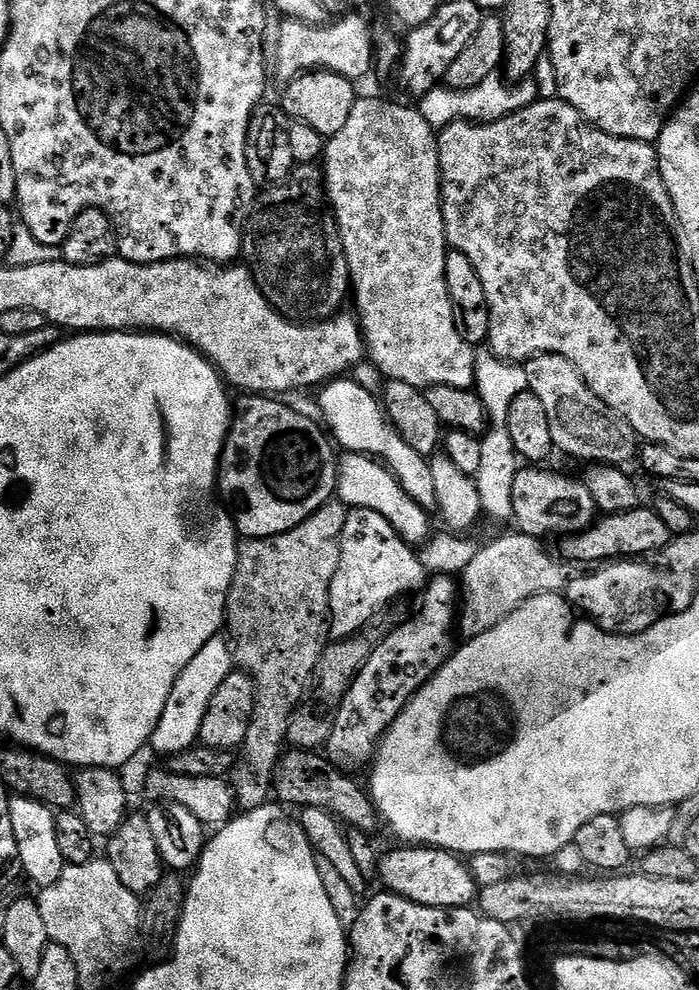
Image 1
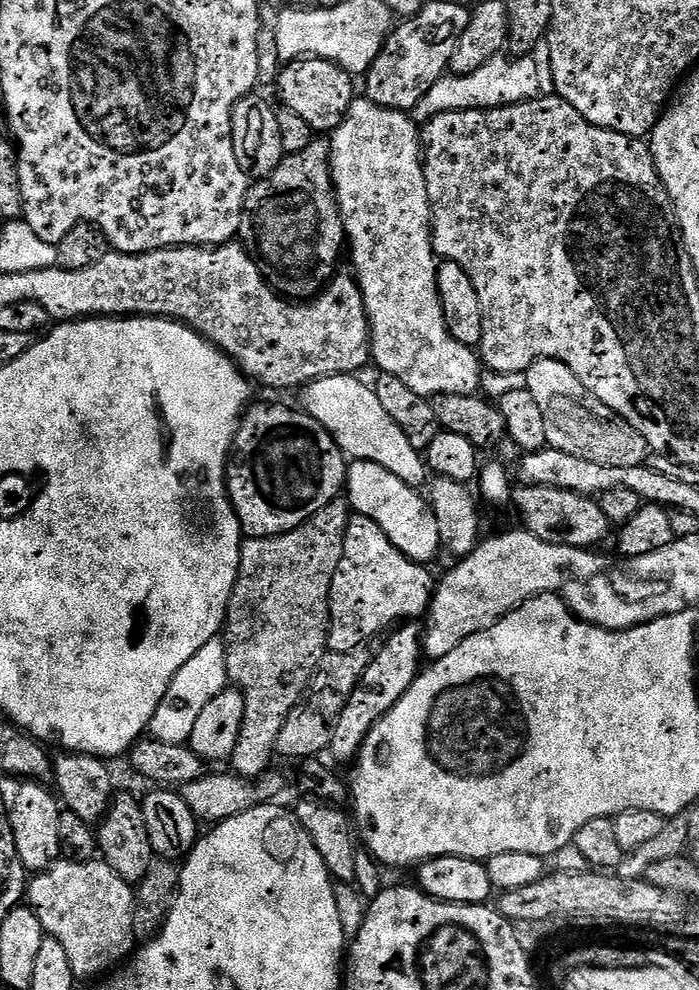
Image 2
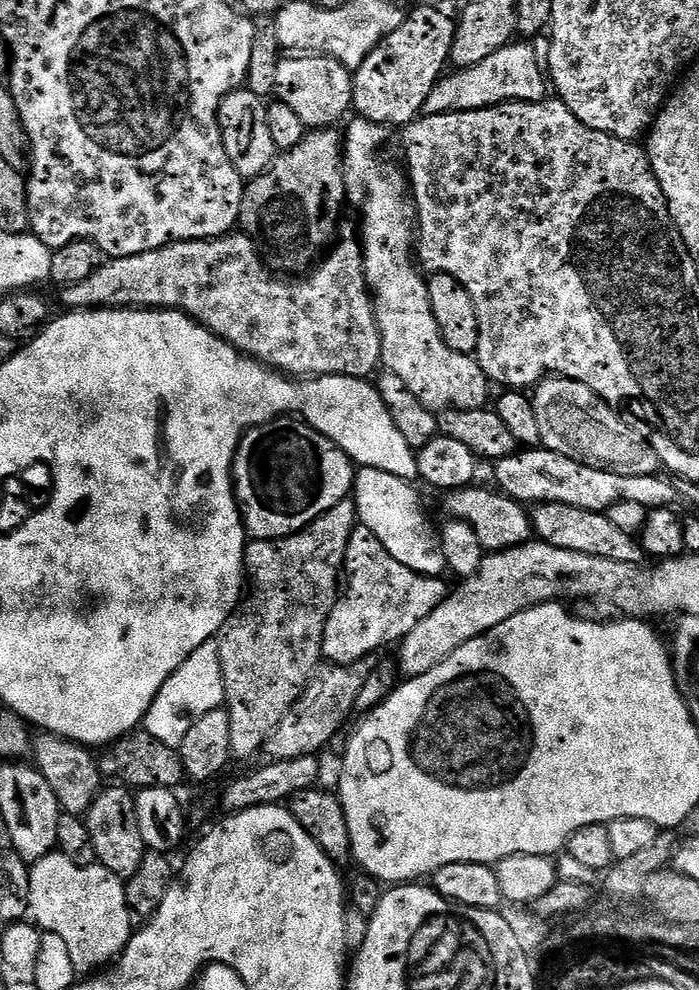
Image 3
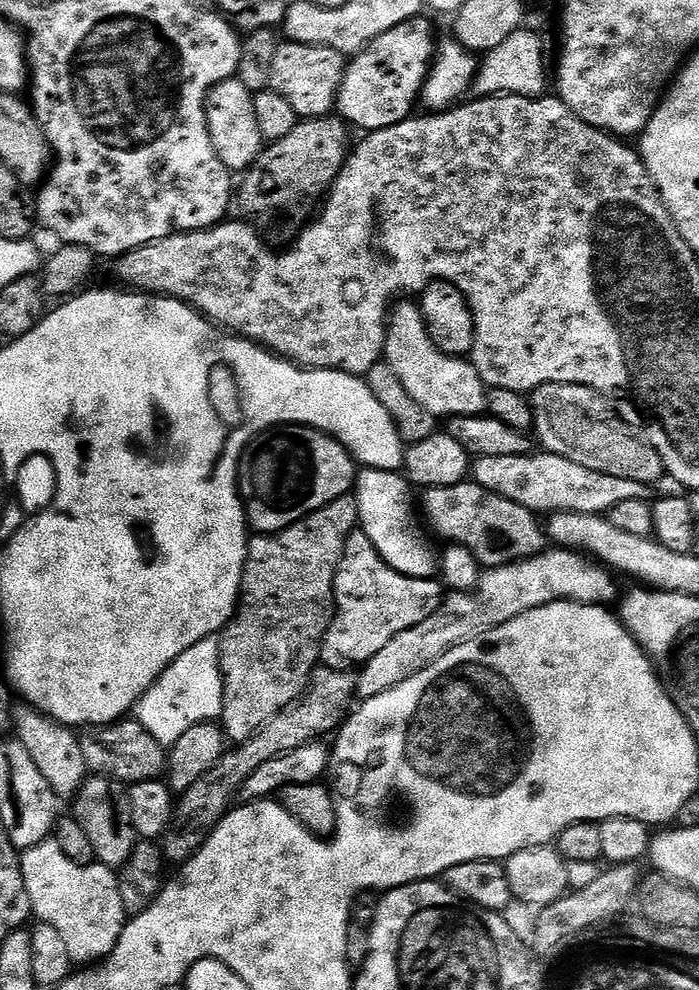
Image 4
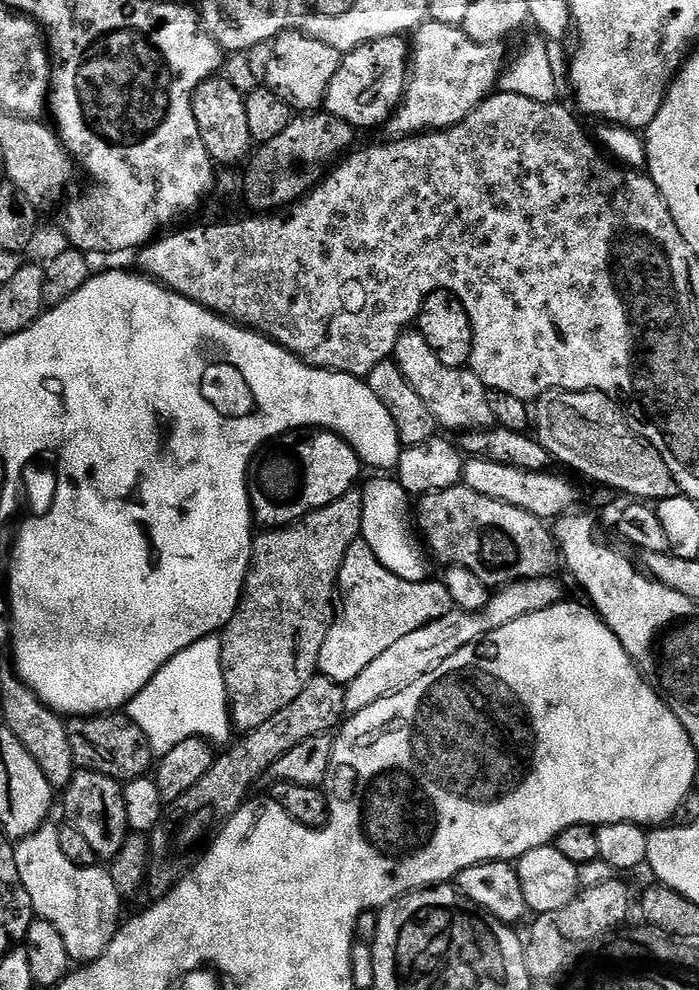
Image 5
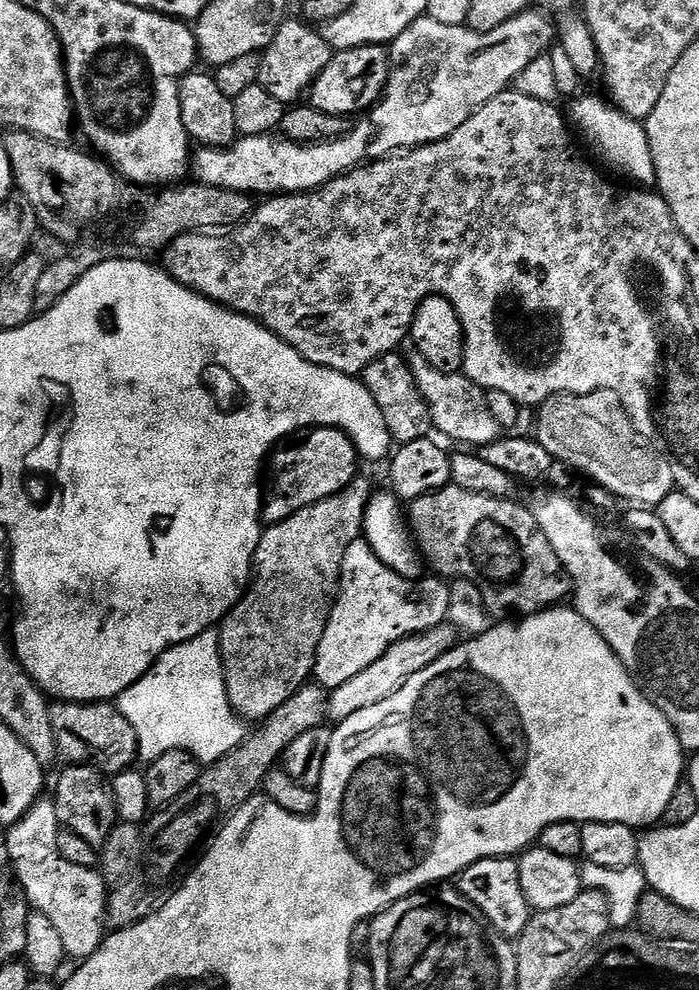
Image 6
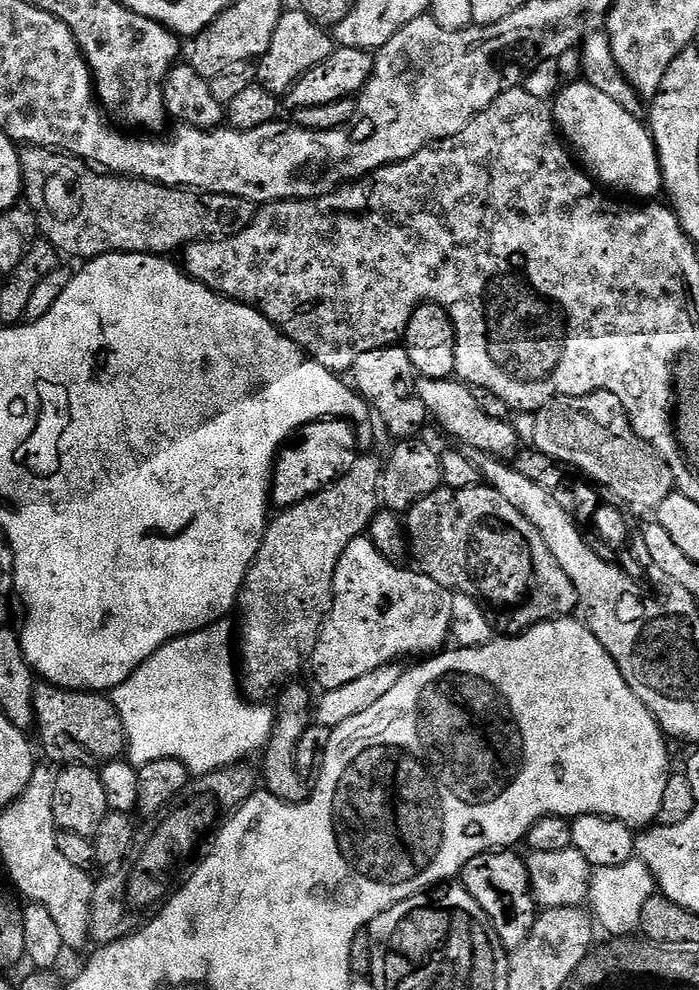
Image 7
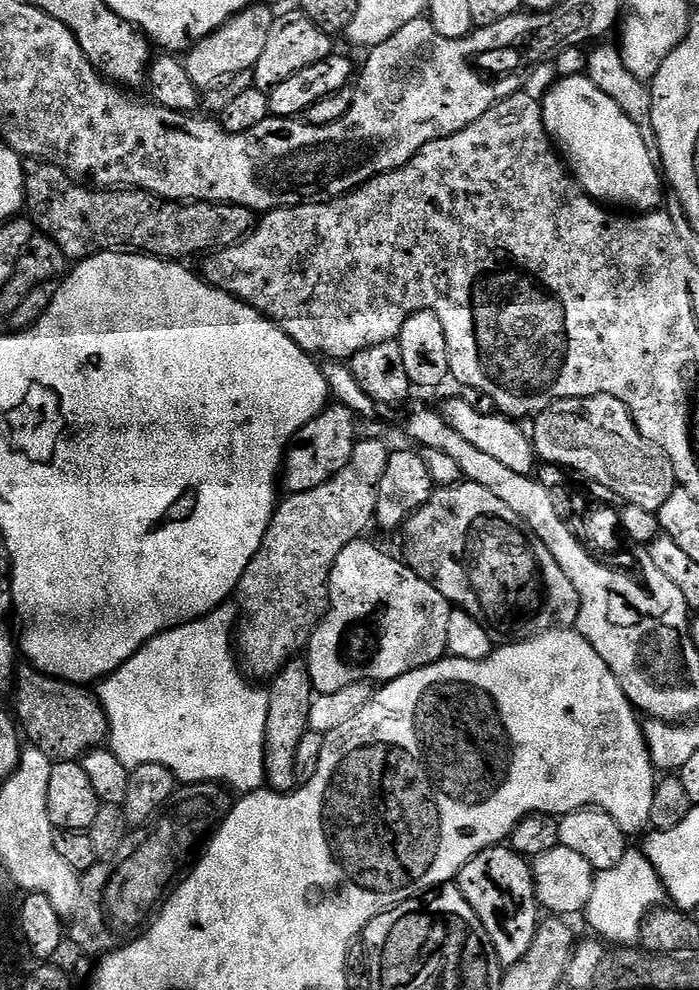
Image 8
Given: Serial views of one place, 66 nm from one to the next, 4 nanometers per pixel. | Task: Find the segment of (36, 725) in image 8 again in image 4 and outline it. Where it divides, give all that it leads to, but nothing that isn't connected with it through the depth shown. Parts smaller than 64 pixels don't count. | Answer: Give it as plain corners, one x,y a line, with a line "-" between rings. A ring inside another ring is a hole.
125,718
117,723
97,727
83,737
82,743
89,773
119,780
125,786
138,782
161,779
168,767
168,752
135,718

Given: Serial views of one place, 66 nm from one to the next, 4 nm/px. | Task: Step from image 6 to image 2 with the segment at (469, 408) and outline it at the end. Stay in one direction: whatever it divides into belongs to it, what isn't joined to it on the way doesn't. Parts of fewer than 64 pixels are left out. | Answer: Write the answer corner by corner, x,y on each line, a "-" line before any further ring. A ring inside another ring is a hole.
367,98
353,99
348,117
331,133
332,181
342,214
346,248
352,252
351,271
362,290
372,335
371,359
383,374
394,374
426,397
444,394
474,396
480,389
482,361
458,342
446,326
436,281
438,257
432,245
432,203
424,173
422,132
409,113
383,108

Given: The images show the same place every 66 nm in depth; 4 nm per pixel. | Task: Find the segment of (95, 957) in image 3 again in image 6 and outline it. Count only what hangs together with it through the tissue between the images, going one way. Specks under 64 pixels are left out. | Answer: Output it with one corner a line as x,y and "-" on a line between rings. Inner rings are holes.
41,798
17,824
7,829
8,849
15,879
24,887
29,905
54,922
62,938
65,957
72,959
73,956
76,962
83,962
104,943
110,888
96,868
74,866
62,858
58,850
61,830
55,799

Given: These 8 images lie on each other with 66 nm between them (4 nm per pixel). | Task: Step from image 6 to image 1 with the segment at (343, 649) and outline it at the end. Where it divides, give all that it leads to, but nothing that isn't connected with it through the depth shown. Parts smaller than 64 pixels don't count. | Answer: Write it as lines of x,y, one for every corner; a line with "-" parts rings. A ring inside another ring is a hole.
348,508
346,526
342,526
340,535
340,557
338,570
334,570
334,582
330,582
328,597
328,619
330,621
330,636
333,641
349,640
351,636
359,636
364,628
391,600
404,596
407,592
419,593
426,584
426,571
420,561
417,549
407,544
394,530
394,526
382,514
365,508

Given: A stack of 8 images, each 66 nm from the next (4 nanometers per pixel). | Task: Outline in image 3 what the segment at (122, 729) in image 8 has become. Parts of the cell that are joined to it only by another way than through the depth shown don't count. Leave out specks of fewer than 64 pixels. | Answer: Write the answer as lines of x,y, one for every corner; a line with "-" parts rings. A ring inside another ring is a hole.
215,639
206,641
168,681
158,690
150,710
144,716
143,731
149,732
158,742
166,742
166,746
176,748
186,738
186,730
202,714
210,714
210,710
221,707
224,699
224,679
220,665
220,646

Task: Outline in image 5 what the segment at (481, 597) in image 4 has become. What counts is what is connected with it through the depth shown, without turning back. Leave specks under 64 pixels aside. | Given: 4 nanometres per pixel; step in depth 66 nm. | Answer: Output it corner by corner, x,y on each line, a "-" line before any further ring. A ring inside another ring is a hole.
543,576
537,580
520,580
509,584
489,595
488,605
481,612
455,613
456,620
448,616
430,622
424,628
414,630
414,634
406,634
406,638
398,638
390,650
382,650
358,678
354,678
344,688
346,713
361,712
366,706
374,706
382,698
390,698
402,690
406,690
418,678
422,678
430,670
434,670
450,654
458,654
462,646
470,646
486,634
522,618
526,614
534,614
538,610
546,610
550,606
561,603
565,599
564,588
556,576

